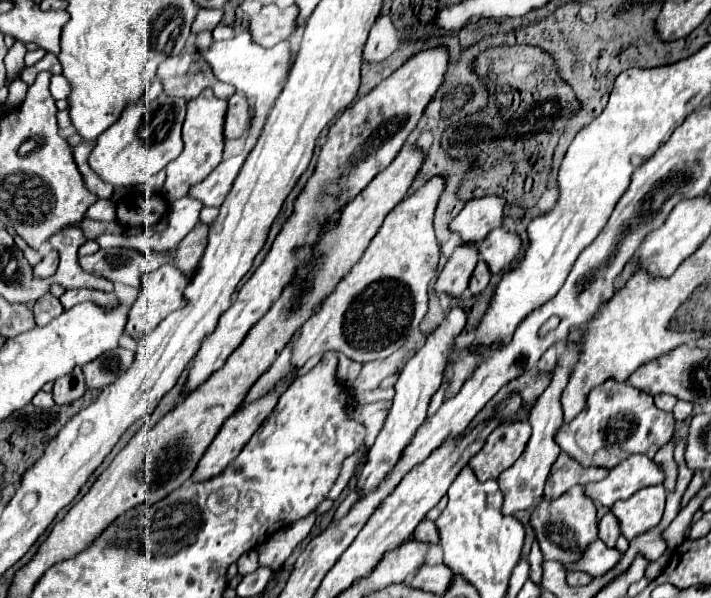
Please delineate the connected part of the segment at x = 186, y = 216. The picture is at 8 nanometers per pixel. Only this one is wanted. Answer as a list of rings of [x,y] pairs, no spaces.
[[[186,196],[186,198],[180,198],[170,204],[168,228],[162,234],[150,236],[147,233],[142,233],[132,236],[132,238],[124,238],[124,236],[104,232],[96,238],[96,242],[102,248],[126,246],[126,248],[140,250],[142,254],[148,254],[152,250],[158,250],[158,252],[172,250],[180,244],[180,240],[188,234],[188,230],[192,230],[196,226],[196,222],[200,222],[200,210],[202,210],[202,202]]]

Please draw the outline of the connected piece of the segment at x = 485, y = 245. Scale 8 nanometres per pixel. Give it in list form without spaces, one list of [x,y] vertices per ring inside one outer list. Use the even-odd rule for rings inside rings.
[[[506,228],[492,230],[484,240],[480,240],[480,258],[488,264],[492,274],[504,274],[522,250],[522,238]]]

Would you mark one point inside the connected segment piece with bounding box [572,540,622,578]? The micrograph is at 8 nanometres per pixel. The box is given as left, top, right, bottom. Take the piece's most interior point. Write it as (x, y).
(599, 559)

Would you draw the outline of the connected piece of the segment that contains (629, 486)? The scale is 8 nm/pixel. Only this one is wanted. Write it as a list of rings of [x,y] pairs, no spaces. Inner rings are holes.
[[[634,454],[632,458],[620,462],[610,470],[610,474],[594,484],[586,486],[586,494],[604,506],[612,506],[616,500],[630,498],[634,492],[646,486],[656,486],[664,482],[664,472],[660,464],[644,454]]]

